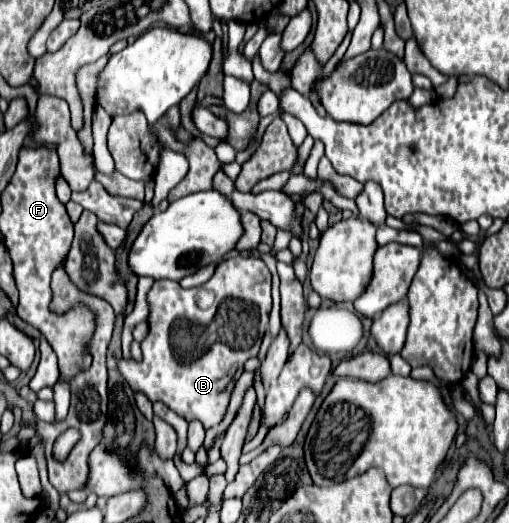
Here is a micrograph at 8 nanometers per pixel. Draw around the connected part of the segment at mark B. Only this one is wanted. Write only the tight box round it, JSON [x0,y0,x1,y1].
[118,256,272,430]

